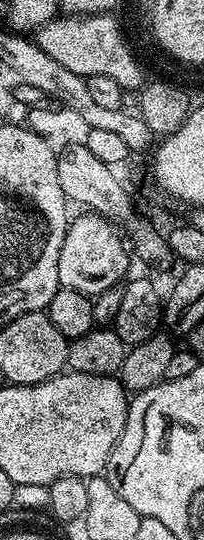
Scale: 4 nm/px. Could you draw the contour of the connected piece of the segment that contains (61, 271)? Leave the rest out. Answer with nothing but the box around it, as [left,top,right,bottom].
[58,213,130,297]

